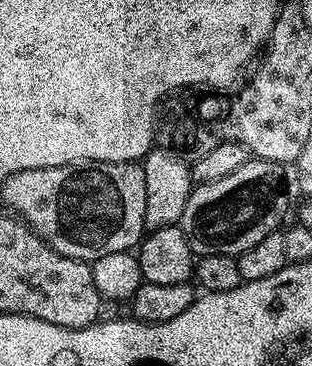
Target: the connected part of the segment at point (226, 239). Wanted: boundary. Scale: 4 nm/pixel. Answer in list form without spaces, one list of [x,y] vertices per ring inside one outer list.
[[[263,158],[249,160],[237,172],[230,176],[221,176],[221,180],[200,182],[192,189],[189,200],[185,204],[185,212],[181,229],[187,237],[187,243],[192,255],[230,254],[238,256],[244,254],[257,240],[265,240],[274,230],[280,229],[283,217],[287,214],[287,194],[283,191],[284,167],[278,162],[267,162]]]

